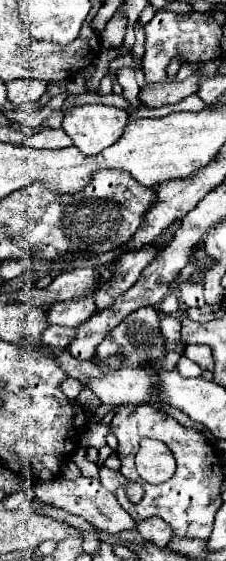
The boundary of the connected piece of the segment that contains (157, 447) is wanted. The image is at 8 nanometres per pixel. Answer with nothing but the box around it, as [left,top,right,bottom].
[135,439,175,483]

